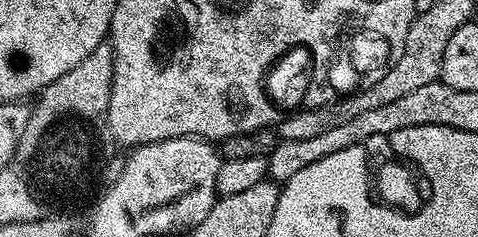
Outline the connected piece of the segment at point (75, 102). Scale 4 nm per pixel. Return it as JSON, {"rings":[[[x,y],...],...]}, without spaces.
{"rings":[[[103,43],[92,51],[92,55],[87,55],[68,75],[60,75],[48,88],[42,90],[37,98],[38,106],[35,104],[30,110],[28,127],[24,127],[24,135],[20,135],[20,144],[23,151],[28,151],[31,145],[34,145],[35,138],[39,132],[46,126],[55,114],[62,110],[79,109],[84,113],[89,113],[93,119],[101,118],[108,111],[110,106],[110,96],[112,95],[112,71],[114,70],[114,52],[108,43]]]}

